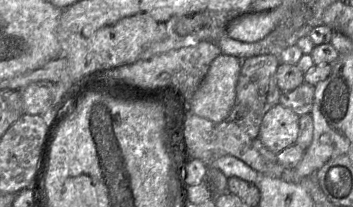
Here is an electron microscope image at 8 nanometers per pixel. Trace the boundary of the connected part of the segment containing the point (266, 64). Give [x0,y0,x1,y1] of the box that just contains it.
[227,53,281,140]

